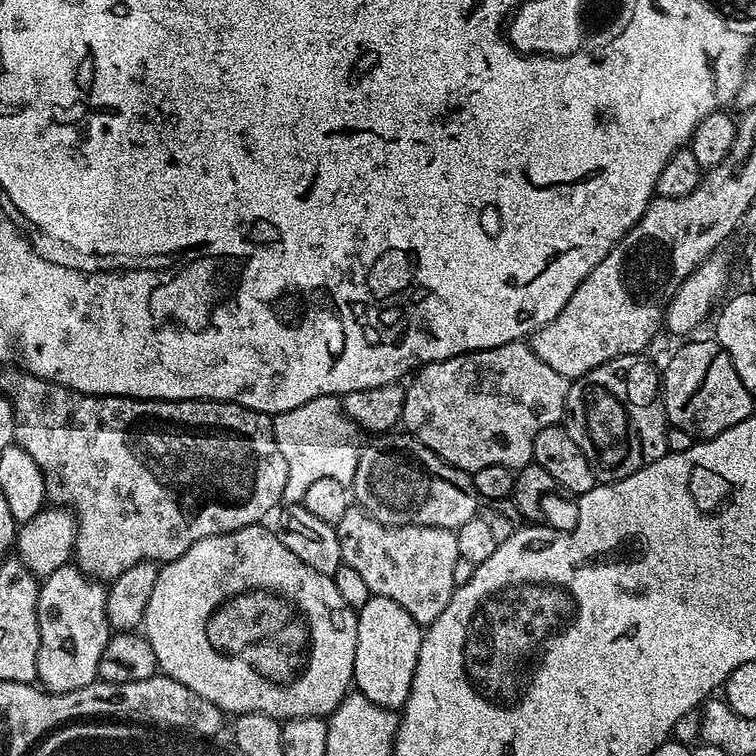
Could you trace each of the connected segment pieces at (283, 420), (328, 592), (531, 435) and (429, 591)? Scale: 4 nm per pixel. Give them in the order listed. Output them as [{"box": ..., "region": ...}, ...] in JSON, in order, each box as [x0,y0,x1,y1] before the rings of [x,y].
[{"box":[272,396,362,505],"region":[[[319,396],[294,410],[277,413],[273,417],[272,429],[287,466],[283,490],[283,501],[287,505],[301,503],[307,487],[321,478],[337,479],[346,486],[352,484],[362,447],[362,432],[346,416],[343,403],[337,397]]]},{"box":[142,524,358,722],"region":[[[251,524],[242,530],[202,538],[202,542],[194,542],[194,546],[186,550],[186,554],[182,554],[177,560],[167,561],[160,568],[158,582],[154,582],[154,591],[150,593],[150,602],[146,606],[142,635],[150,642],[150,646],[154,646],[156,666],[163,675],[182,682],[182,686],[190,686],[194,694],[202,694],[202,698],[214,702],[225,714],[257,712],[269,715],[279,722],[307,716],[327,718],[340,705],[342,698],[348,695],[354,684],[354,654],[358,646],[356,613],[357,609],[346,606],[342,594],[338,594],[338,586],[334,586],[330,576],[318,574],[318,570],[306,566],[302,558],[290,554],[290,550],[282,546],[275,531],[267,532],[264,526]]]},{"box":[402,340,569,474],"region":[[[515,340],[509,344],[494,346],[486,350],[463,352],[461,356],[451,356],[445,360],[435,360],[424,365],[423,368],[415,369],[414,375],[407,381],[404,390],[404,405],[402,406],[404,419],[402,424],[409,436],[414,437],[418,442],[422,442],[422,446],[434,450],[434,454],[438,454],[438,458],[442,458],[450,466],[461,468],[462,471],[469,474],[482,470],[482,466],[506,466],[513,470],[519,470],[532,463],[534,438],[538,438],[538,430],[542,430],[551,424],[560,424],[563,421],[569,383],[565,376],[556,373],[550,366],[546,366],[546,362],[542,362],[542,358],[538,358],[534,354],[531,345],[526,342]]]},{"box":[336,506,458,626],"region":[[[350,506],[336,523],[343,564],[350,566],[366,582],[372,595],[398,602],[414,622],[427,626],[446,610],[446,602],[456,592],[454,566],[458,563],[458,538],[451,528],[406,526],[389,528],[367,516],[359,506]]]}]

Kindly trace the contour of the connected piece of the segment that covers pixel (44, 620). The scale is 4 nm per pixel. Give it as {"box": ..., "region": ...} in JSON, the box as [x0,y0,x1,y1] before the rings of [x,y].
{"box":[36,563,110,692],"region":[[[75,563],[63,564],[54,574],[43,577],[38,594],[38,670],[36,680],[49,692],[82,690],[98,679],[98,662],[102,662],[102,650],[106,650],[110,629],[106,618],[107,587],[101,581],[87,576]]]}

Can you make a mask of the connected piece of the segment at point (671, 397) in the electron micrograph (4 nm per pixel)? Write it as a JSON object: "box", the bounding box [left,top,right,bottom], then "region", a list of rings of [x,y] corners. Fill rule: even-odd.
{"box":[662,338,754,441],"region":[[[712,338],[696,339],[681,343],[684,345],[662,368],[662,395],[669,425],[702,441],[730,430],[730,426],[738,426],[738,422],[753,415],[754,397],[742,386],[742,378],[738,378],[738,370],[734,370],[734,362],[730,362],[730,354],[726,354],[723,346]]]}

